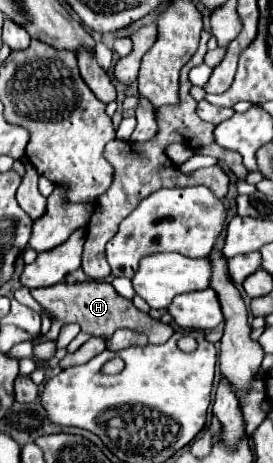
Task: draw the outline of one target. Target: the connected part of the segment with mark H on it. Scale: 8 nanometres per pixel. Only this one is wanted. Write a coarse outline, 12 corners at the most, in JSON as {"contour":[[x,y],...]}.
{"contour":[[105,280],[35,288],[55,322],[33,346],[65,322],[91,336],[131,328],[163,344],[169,324],[139,312]]}

